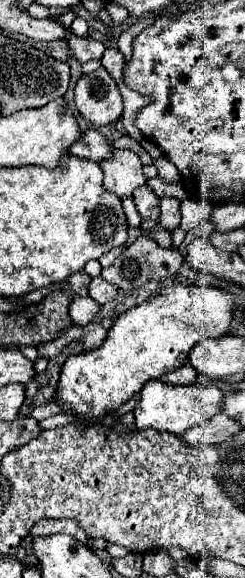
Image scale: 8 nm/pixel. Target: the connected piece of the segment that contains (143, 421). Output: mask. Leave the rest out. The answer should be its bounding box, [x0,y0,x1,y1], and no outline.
[135,380,225,436]

